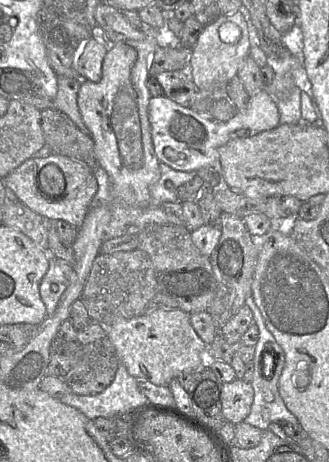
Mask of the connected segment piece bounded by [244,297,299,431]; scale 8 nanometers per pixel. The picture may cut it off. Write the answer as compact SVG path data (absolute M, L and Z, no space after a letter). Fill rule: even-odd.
M247 297L245 300L245 305L247 305L253 313L253 321L258 326L259 337L257 344L255 345L255 354L252 360L254 364L254 372L251 384L254 389L254 399L250 413L245 418L244 422L257 427L262 431L268 430L269 425L273 422L287 421L293 425L299 425L298 419L287 409L278 391L279 378L285 364L284 352L280 345L276 342L273 334L268 330L263 316L253 298ZM270 355L274 360L272 362L271 359L269 359Z

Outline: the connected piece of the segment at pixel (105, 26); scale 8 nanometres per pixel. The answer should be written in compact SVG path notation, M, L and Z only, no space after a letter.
M102 2L98 4L94 12L94 19L96 24L106 32L111 43L145 38L144 31L133 27L122 11L112 4Z

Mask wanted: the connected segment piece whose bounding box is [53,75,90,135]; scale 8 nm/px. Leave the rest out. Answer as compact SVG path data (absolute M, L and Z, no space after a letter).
M57 75L57 95L53 99L53 108L66 114L70 120L86 135L90 131L83 122L78 108L77 97L82 79Z

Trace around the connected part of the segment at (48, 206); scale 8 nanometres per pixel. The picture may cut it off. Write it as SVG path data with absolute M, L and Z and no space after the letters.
M58 154L29 158L2 180L16 199L33 212L50 220L66 221L76 228L81 227L98 189L93 171L86 163Z

